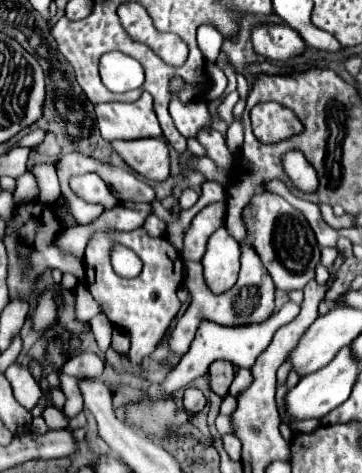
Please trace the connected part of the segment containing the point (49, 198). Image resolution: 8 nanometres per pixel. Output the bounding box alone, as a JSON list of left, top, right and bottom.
[31,164,59,204]

